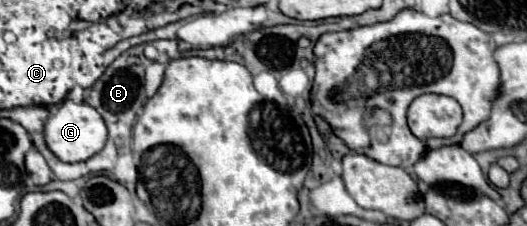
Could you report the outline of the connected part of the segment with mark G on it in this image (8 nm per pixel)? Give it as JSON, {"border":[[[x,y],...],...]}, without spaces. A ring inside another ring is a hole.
{"border":[[[72,100],[62,102],[58,112],[54,116],[50,116],[46,126],[44,126],[46,146],[62,162],[84,162],[84,160],[88,160],[90,156],[94,156],[96,152],[100,152],[104,148],[106,138],[108,138],[108,130],[106,130],[102,116],[92,106],[88,106],[84,102],[82,104],[76,104]]]}

